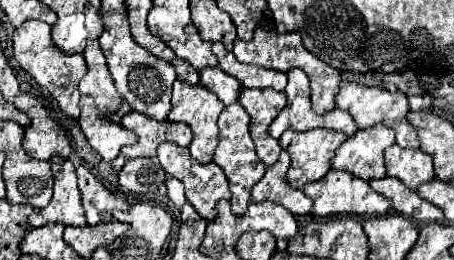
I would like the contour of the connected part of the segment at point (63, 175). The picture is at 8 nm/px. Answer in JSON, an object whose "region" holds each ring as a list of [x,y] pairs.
{"region":[[[53,157],[51,171],[55,181],[53,199],[45,209],[29,217],[29,227],[43,227],[51,221],[63,223],[63,225],[85,225],[85,213],[83,213],[83,205],[77,189],[73,163],[63,157]]]}

